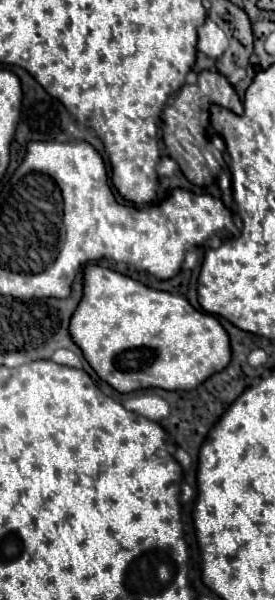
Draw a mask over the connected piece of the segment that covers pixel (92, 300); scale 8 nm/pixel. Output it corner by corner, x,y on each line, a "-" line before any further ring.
87,266
83,270
83,298
71,316
69,334
97,376
123,394
143,388
191,390
211,374
221,372
231,358
229,336
215,316
197,312
183,296
151,290
137,280
101,266

